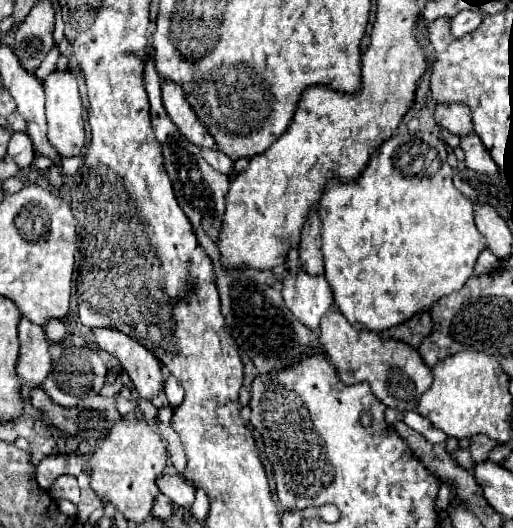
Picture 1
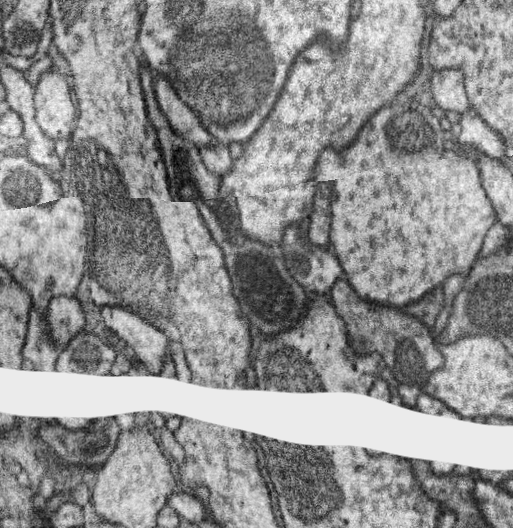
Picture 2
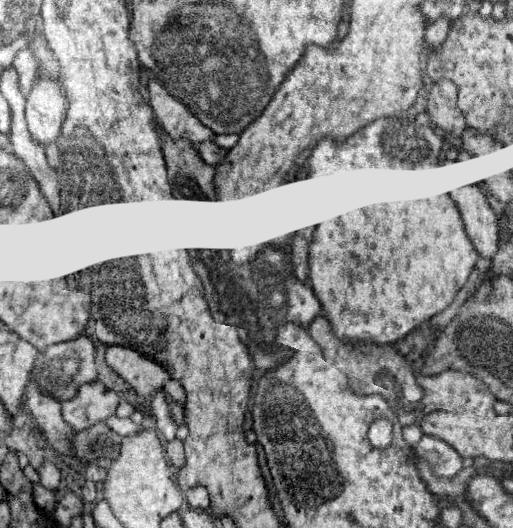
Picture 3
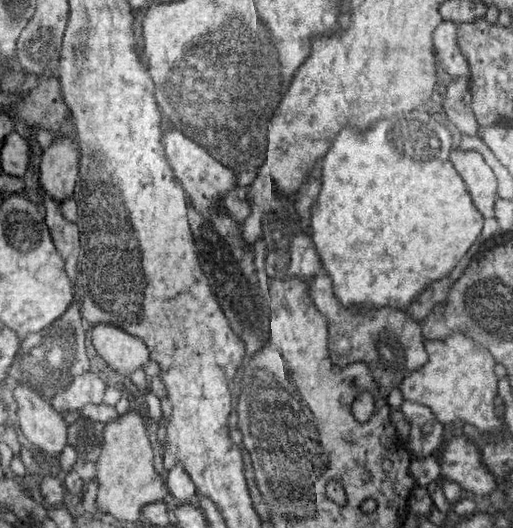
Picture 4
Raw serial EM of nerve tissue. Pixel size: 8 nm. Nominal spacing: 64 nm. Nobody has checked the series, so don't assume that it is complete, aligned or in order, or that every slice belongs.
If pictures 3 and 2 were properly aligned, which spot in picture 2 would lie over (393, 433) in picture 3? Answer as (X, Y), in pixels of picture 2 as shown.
(392, 395)

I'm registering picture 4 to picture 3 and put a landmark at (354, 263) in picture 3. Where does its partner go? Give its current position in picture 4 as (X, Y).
(359, 227)

